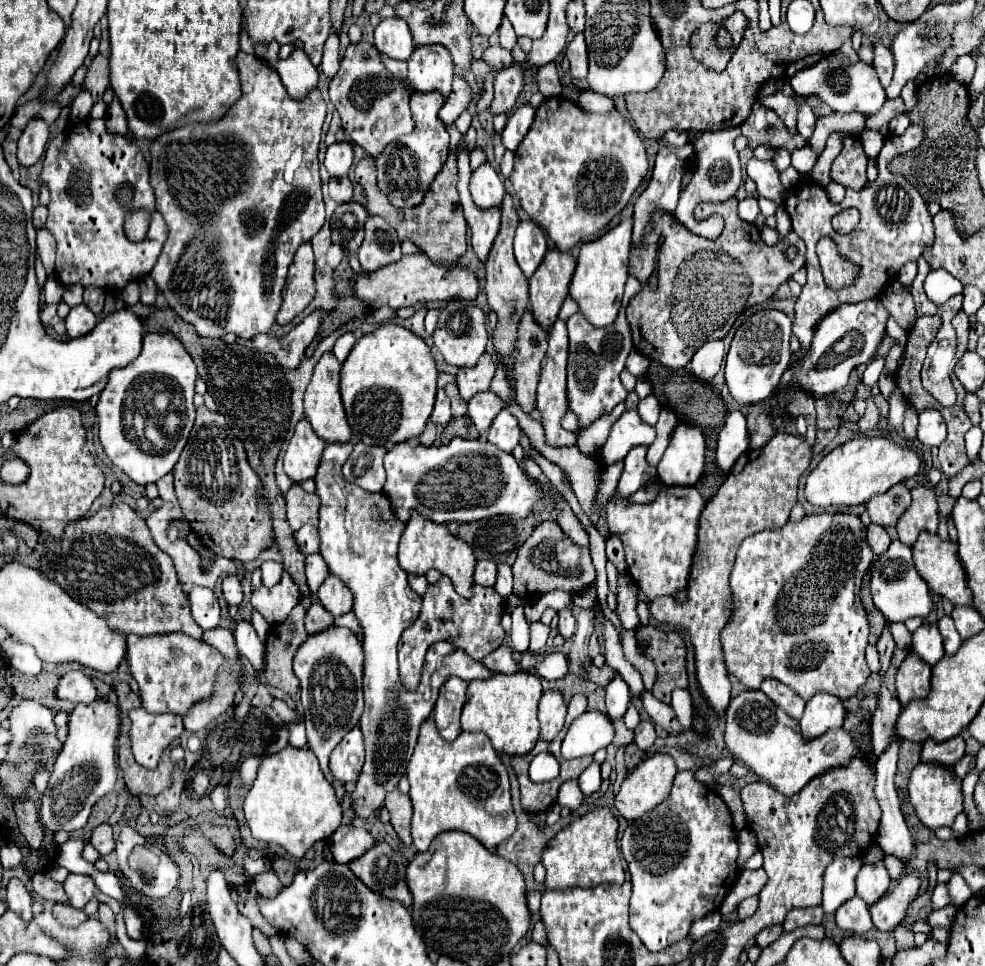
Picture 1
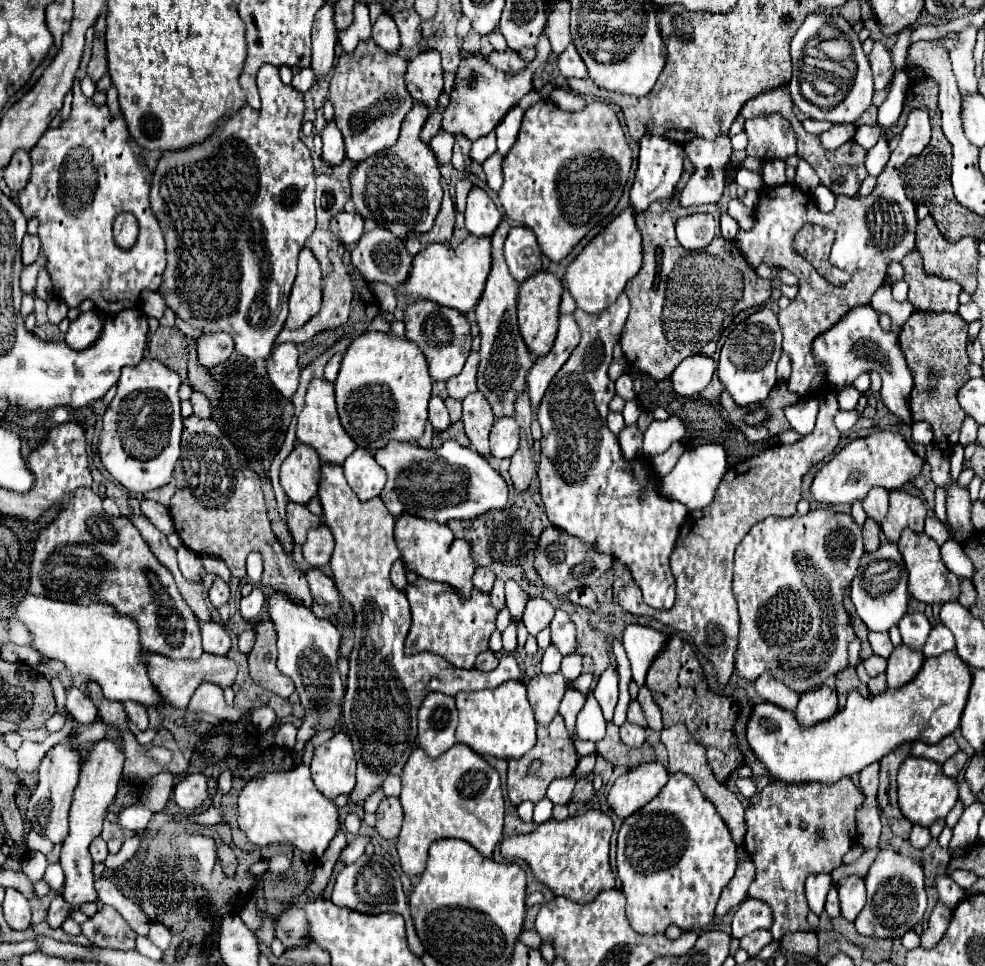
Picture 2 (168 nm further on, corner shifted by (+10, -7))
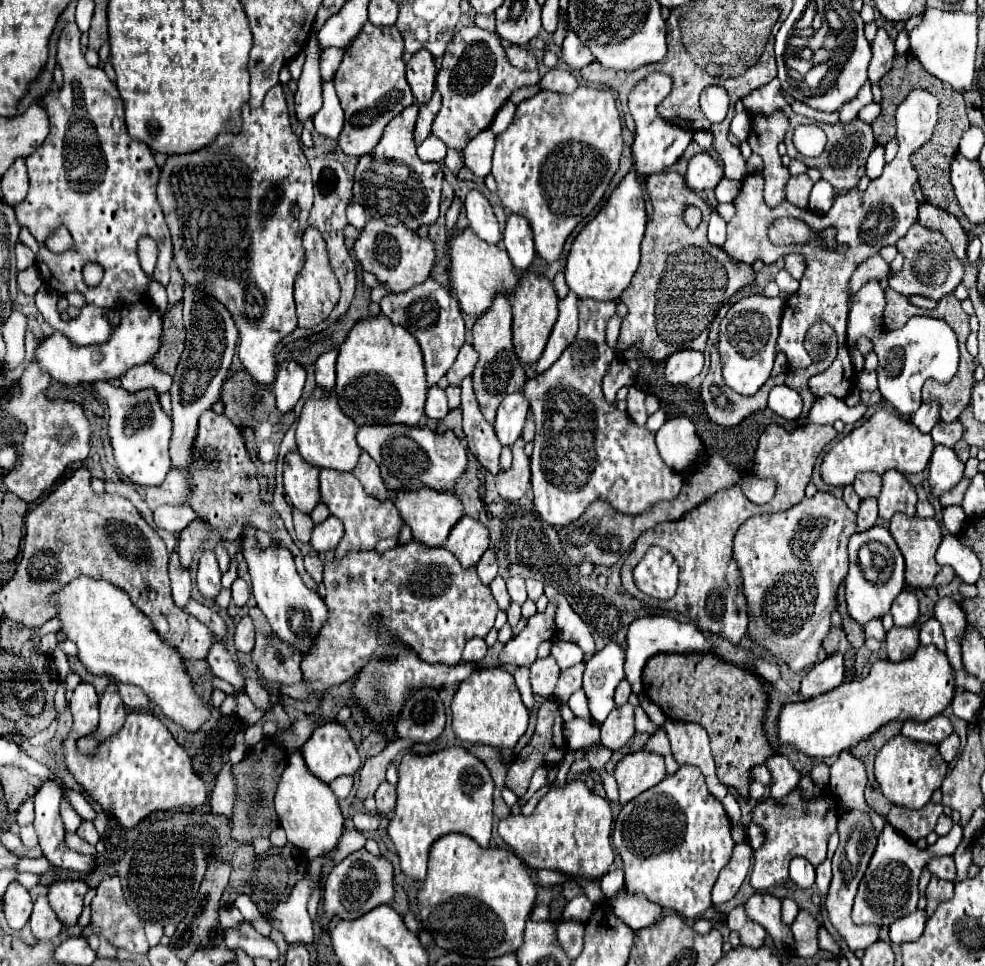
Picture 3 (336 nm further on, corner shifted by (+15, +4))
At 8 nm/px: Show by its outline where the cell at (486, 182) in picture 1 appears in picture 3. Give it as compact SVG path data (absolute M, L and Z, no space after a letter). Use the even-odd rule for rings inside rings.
M472 189L468 195L466 195L466 201L464 201L464 209L466 209L466 215L468 215L468 225L470 229L486 243L498 243L502 239L500 235L500 227L498 227L498 219L494 215L494 209L490 205L490 201L478 191L478 189Z

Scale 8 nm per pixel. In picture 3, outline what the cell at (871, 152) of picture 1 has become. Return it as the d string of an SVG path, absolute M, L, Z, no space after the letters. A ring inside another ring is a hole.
M876 145L874 151L872 151L870 157L868 157L868 163L866 163L868 175L870 175L872 179L876 179L876 177L882 173L882 167L884 167L884 147L882 147L882 145Z

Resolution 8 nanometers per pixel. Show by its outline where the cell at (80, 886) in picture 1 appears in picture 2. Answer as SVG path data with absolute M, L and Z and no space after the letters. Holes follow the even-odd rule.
M57 894L55 898L53 898L53 902L51 902L51 906L49 906L49 912L47 912L47 924L49 924L49 928L61 928L61 924L63 924L63 920L67 918L71 914L71 906L63 900L63 896L61 894Z

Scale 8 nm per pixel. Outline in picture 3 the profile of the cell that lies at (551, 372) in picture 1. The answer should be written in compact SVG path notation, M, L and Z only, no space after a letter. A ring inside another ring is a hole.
M570 291L564 299L558 301L558 321L550 333L546 349L542 357L534 363L534 371L544 373L560 355L562 351L574 341L578 331L578 297Z

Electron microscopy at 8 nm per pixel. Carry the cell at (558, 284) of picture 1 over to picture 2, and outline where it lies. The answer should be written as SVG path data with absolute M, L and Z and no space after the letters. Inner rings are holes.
M537 272L531 278L527 278L519 288L519 302L517 302L517 316L519 316L519 332L529 348L531 354L545 356L545 352L551 350L553 340L557 336L557 318L559 318L559 304L561 304L561 292L563 284L561 280L551 272Z

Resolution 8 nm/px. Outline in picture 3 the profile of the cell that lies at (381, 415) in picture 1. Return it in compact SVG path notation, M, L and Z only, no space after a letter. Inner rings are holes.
M378 315L370 319L358 321L352 331L348 333L346 341L342 343L338 351L338 361L336 361L336 399L340 409L352 417L352 421L362 427L362 425L392 425L392 423L402 423L402 425L418 425L418 421L424 415L424 401L426 401L426 373L424 373L424 361L420 353L418 341L400 325L394 325L388 317Z

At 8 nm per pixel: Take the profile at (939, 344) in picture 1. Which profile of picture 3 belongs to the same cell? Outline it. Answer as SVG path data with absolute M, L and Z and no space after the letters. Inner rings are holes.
M914 223L910 227L910 231L906 233L906 237L902 237L896 243L898 251L904 255L904 265L902 269L892 275L888 279L888 285L902 293L902 295L924 295L928 299L938 301L944 295L950 295L962 281L964 275L964 265L960 265L960 261L956 261L952 247L948 247L948 241L944 241L944 237L940 237L940 233L932 233L928 229L924 229L922 225Z

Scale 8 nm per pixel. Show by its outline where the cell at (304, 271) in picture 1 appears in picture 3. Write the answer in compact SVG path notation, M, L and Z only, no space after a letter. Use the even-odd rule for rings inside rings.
M308 227L306 233L304 233L304 237L302 237L302 243L304 243L306 257L304 257L304 267L298 273L296 283L294 283L294 299L296 299L298 327L304 329L304 327L312 327L312 325L324 321L330 315L330 311L338 303L340 287L338 287L338 281L336 281L336 277L334 277L334 273L330 269L326 245L324 245L324 239L322 239L320 231Z

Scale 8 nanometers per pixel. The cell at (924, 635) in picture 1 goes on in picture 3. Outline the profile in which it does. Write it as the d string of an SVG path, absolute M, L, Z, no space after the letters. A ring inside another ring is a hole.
M902 591L900 597L892 603L892 617L896 627L910 627L918 623L920 609L918 609L918 597L912 591Z

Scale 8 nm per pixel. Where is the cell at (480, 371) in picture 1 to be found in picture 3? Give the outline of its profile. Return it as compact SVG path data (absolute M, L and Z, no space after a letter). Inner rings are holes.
M464 343L458 357L456 357L456 361L454 361L454 365L446 373L450 385L460 385L464 377L472 375L472 369L474 369L476 361L478 361L478 357L476 357L474 347L470 343Z

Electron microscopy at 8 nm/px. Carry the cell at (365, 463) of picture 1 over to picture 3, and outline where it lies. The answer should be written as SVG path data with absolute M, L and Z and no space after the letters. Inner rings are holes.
M364 451L358 459L356 469L352 469L354 477L364 485L364 491L372 497L388 497L388 491L380 479L380 467L376 465L376 461Z

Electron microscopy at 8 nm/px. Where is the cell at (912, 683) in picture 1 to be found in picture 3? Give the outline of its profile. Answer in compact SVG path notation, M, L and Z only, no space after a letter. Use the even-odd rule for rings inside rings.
M892 627L886 633L886 653L888 653L888 659L894 663L904 661L910 655L914 655L918 645L920 645L918 627L908 627L908 629Z

